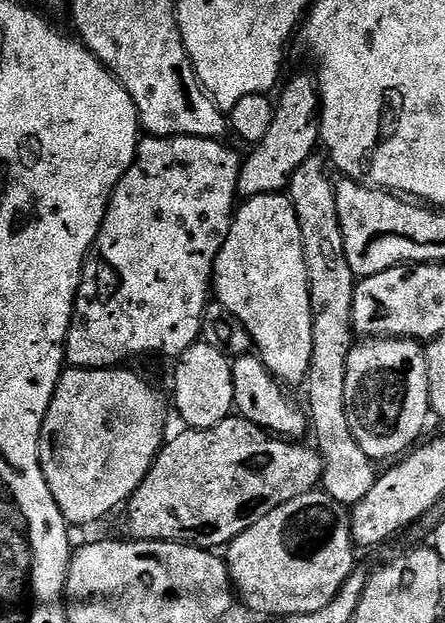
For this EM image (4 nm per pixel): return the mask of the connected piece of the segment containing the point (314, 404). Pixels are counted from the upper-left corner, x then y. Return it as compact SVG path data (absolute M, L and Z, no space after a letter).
M315 153L307 157L307 161L295 169L287 194L295 205L295 217L299 217L299 233L303 237L313 310L311 365L303 384L307 423L311 435L313 431L312 442L323 461L320 486L325 494L351 509L363 501L367 493L371 493L379 471L373 468L376 467L374 460L363 453L359 441L355 441L355 433L351 433L351 421L347 421L347 357L355 342L353 294L358 280L351 265L347 265L343 229L339 225L339 205L335 205L337 188L334 176L329 176L329 171L331 167L324 154Z

